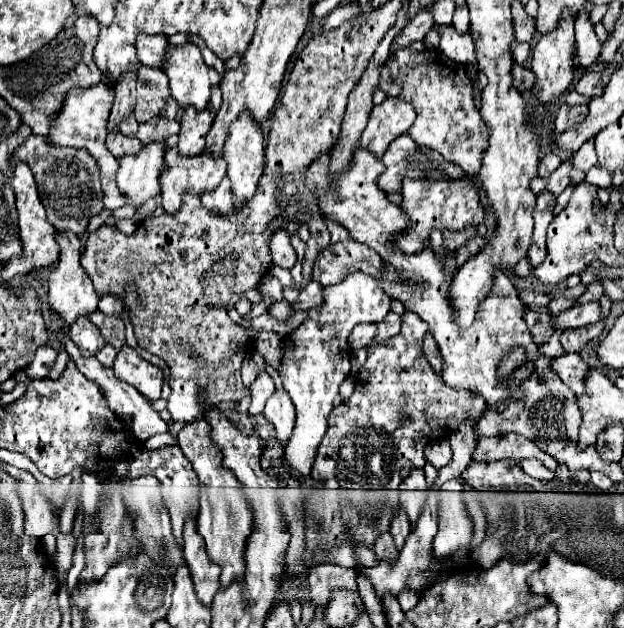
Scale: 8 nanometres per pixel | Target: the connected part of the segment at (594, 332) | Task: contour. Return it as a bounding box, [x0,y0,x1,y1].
[561,322,605,352]

